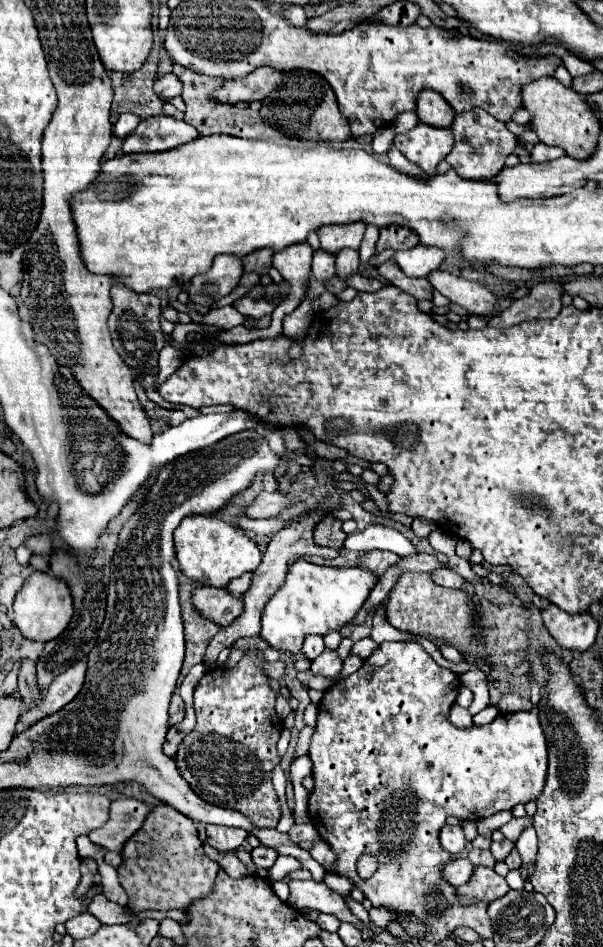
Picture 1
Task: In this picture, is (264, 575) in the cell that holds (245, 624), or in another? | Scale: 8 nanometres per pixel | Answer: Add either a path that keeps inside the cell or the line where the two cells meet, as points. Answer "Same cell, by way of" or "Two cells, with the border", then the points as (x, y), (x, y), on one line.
Same cell, by way of (252, 600)

